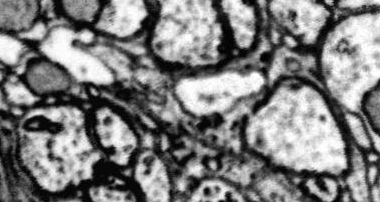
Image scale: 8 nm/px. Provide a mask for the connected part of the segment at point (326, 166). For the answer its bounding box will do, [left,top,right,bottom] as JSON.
[245,79,349,175]

